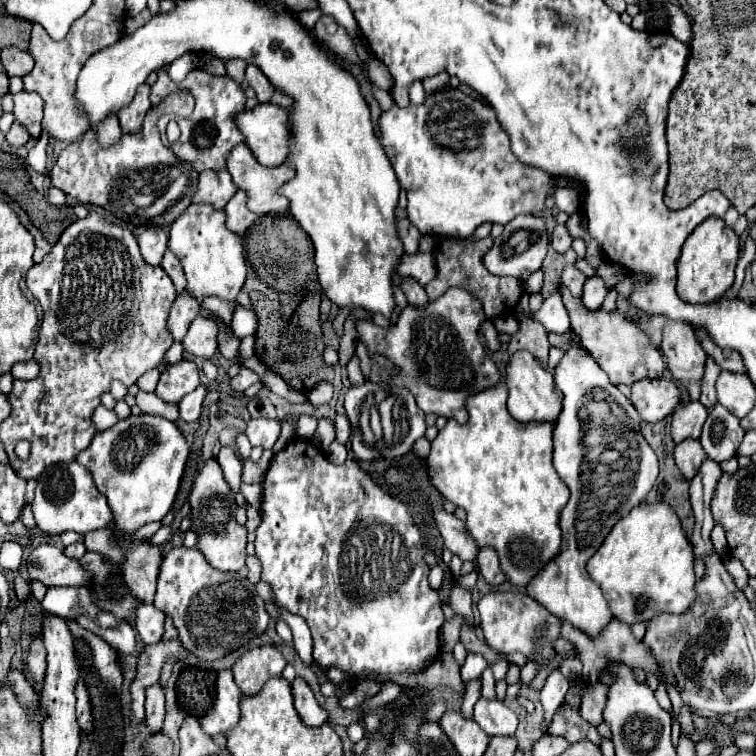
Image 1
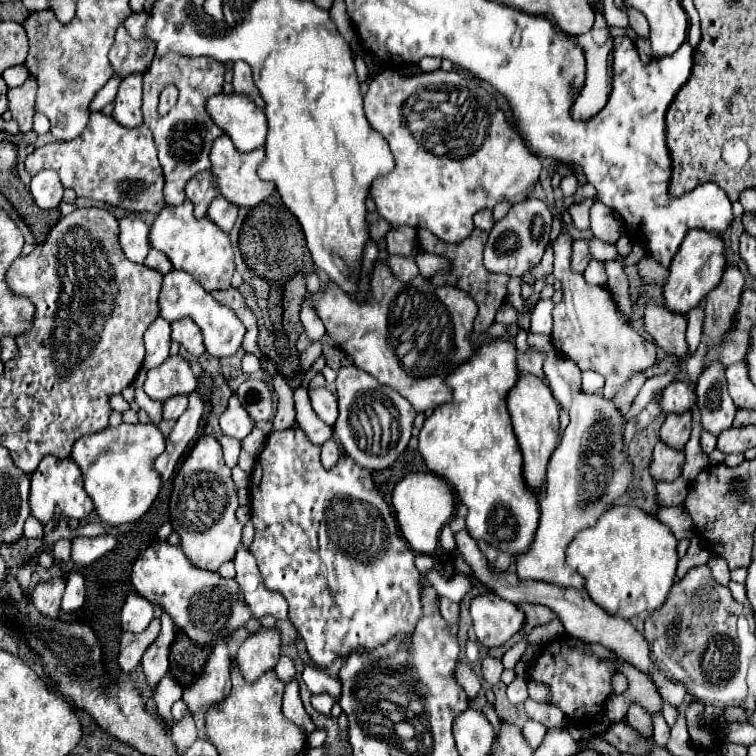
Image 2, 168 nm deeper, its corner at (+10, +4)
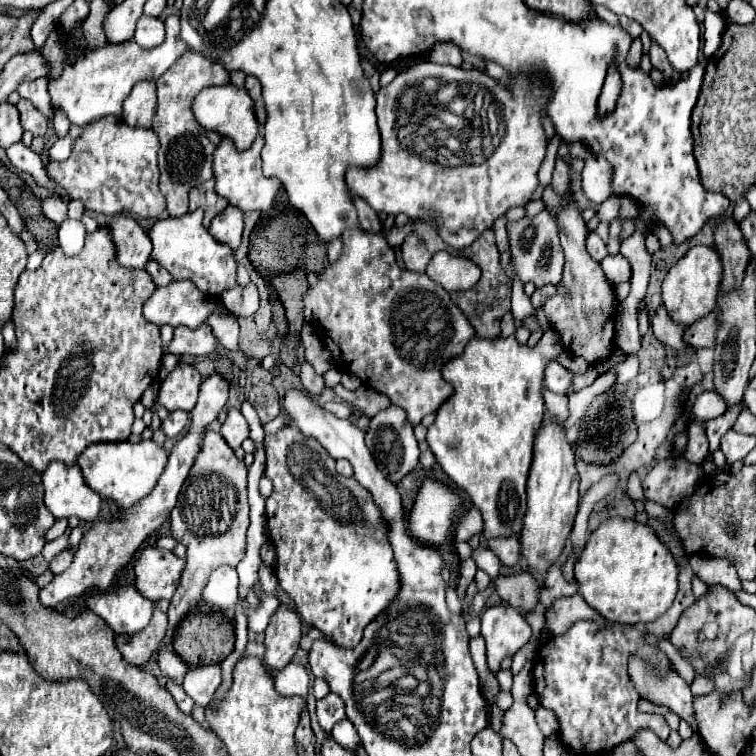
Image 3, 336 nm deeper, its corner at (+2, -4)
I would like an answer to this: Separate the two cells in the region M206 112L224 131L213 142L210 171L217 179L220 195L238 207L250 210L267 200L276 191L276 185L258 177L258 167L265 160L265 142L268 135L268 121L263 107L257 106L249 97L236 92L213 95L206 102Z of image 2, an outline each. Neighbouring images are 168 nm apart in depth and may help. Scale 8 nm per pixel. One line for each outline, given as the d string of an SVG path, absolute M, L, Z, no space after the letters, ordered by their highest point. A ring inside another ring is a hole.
M236 92L213 95L206 102L206 112L224 131L238 151L251 153L265 147L268 121L263 107Z
M226 134L218 137L213 142L210 152L210 161L212 164L210 171L212 171L214 178L217 179L220 195L223 195L230 203L247 210L267 200L276 191L276 185L271 182L262 181L258 177L258 167L265 160L265 157L264 148L256 149L251 151L251 153L243 153L235 148L230 137Z

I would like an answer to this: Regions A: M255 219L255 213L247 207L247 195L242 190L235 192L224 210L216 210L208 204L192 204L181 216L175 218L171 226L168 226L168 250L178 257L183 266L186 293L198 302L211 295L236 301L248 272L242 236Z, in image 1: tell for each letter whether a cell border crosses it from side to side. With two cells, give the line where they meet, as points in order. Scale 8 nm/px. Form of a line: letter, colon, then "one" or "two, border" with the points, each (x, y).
A: two, border (224, 210), (225, 225), (241, 236)

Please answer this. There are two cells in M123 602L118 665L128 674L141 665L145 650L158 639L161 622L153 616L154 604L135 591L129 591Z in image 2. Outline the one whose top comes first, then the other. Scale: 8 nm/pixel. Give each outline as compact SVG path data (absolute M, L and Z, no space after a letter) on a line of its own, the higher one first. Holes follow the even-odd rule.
M129 591L128 597L123 602L120 616L122 632L141 633L145 631L154 619L154 604L136 594L135 591Z
M155 617L141 633L122 632L118 656L118 665L122 672L131 673L141 665L145 650L158 639L160 629L160 619Z

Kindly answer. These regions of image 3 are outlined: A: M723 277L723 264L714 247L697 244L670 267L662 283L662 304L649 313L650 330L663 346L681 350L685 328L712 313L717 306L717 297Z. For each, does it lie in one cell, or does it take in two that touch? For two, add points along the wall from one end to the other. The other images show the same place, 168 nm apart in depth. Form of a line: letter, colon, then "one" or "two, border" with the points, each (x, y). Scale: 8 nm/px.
A: two, border (661, 304), (666, 313), (675, 322), (685, 327)

